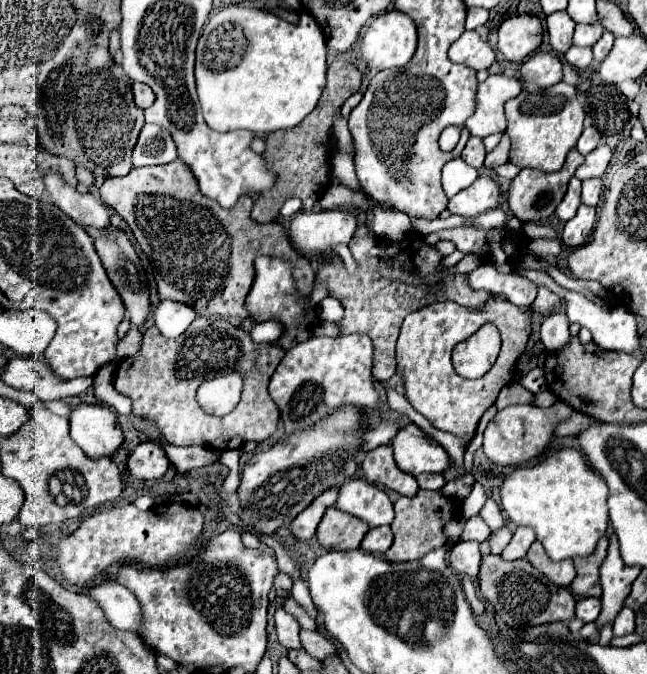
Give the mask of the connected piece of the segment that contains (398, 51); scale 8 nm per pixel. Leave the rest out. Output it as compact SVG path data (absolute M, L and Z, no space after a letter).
M391 10L375 16L369 24L363 36L361 56L369 66L375 66L379 70L401 68L411 60L415 48L415 22L407 14Z

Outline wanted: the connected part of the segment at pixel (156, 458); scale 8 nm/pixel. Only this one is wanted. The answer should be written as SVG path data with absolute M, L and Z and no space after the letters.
M147 440L133 448L127 458L127 470L139 480L157 480L169 468L169 460L159 442Z

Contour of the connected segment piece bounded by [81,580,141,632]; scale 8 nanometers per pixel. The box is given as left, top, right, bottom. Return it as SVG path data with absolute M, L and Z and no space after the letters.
M105 580L97 586L81 588L83 594L93 596L101 610L105 612L109 624L119 630L137 632L141 626L141 608L137 598L133 598L133 592L129 592L125 586L121 586L115 580Z

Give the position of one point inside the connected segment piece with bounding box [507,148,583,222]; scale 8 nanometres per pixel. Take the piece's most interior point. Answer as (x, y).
(533, 196)

